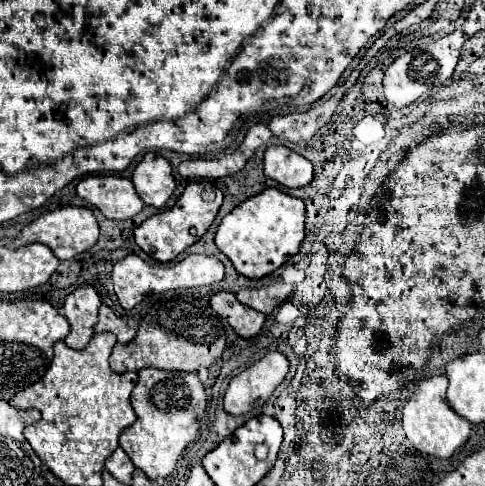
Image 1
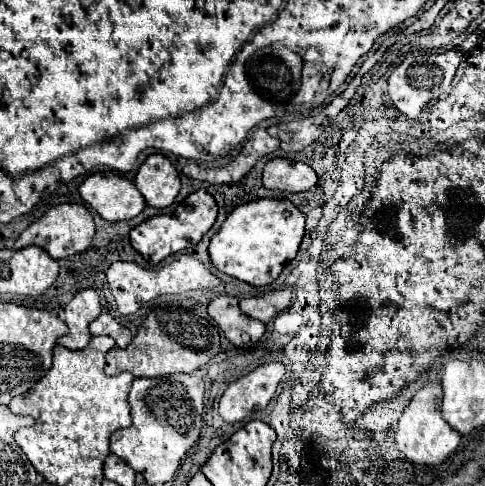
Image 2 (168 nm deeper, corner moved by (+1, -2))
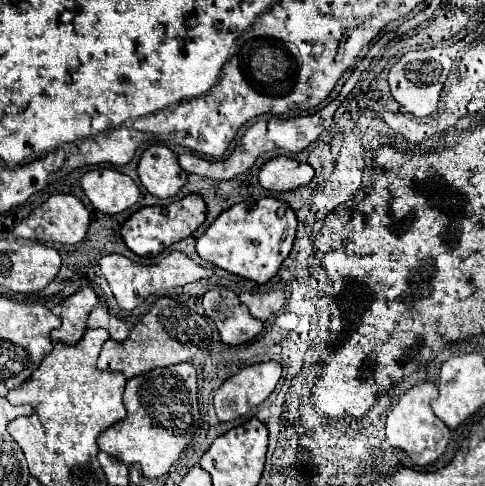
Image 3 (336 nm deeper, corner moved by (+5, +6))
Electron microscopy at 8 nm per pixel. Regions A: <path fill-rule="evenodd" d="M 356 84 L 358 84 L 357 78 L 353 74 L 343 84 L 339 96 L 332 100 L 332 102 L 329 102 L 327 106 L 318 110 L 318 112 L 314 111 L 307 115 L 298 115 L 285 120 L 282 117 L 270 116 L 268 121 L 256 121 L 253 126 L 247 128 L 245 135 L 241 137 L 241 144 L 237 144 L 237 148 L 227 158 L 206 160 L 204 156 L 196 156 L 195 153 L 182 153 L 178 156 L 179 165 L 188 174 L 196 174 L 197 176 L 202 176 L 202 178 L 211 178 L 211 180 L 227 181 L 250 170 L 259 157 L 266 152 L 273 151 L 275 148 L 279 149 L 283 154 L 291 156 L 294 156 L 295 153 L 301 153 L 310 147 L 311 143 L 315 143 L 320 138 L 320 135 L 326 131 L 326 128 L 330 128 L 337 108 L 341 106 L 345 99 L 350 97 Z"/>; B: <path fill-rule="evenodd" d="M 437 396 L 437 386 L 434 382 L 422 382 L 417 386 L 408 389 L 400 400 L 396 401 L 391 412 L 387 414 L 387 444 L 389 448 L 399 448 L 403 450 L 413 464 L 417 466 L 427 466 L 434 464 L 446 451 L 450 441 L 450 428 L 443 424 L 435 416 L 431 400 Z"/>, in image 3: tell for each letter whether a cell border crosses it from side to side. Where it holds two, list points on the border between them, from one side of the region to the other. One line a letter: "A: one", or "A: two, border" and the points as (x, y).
A: two, border (268, 121), (266, 136), (276, 147)
B: one

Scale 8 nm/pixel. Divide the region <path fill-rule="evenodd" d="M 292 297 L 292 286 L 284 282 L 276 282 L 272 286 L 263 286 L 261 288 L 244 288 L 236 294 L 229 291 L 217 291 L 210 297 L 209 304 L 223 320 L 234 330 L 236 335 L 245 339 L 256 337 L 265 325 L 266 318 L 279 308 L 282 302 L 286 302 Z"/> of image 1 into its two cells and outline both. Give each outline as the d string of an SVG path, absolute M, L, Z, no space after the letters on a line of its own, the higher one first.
M276 282L272 286L241 289L235 296L244 306L262 312L268 317L279 308L282 302L292 297L292 286L284 282Z
M217 291L210 297L209 304L223 320L234 330L236 335L245 339L256 337L265 325L266 316L238 302L234 293Z

